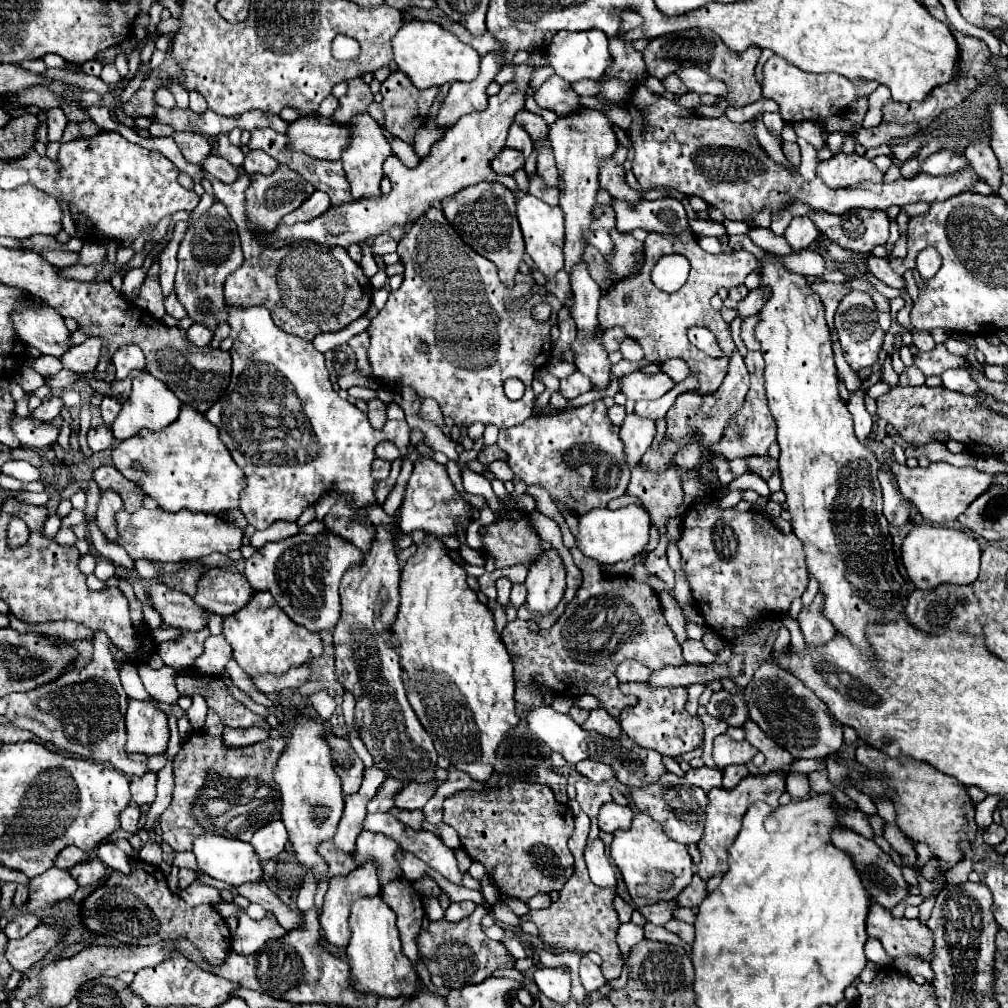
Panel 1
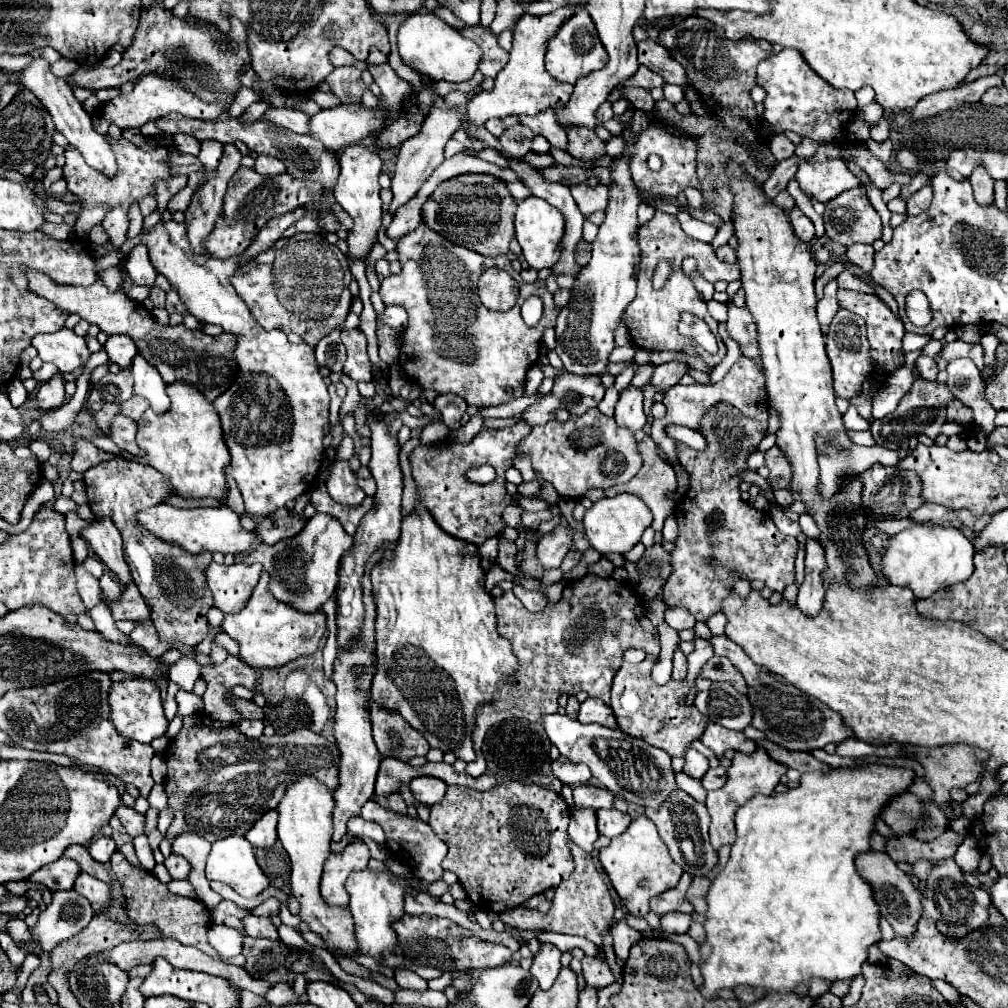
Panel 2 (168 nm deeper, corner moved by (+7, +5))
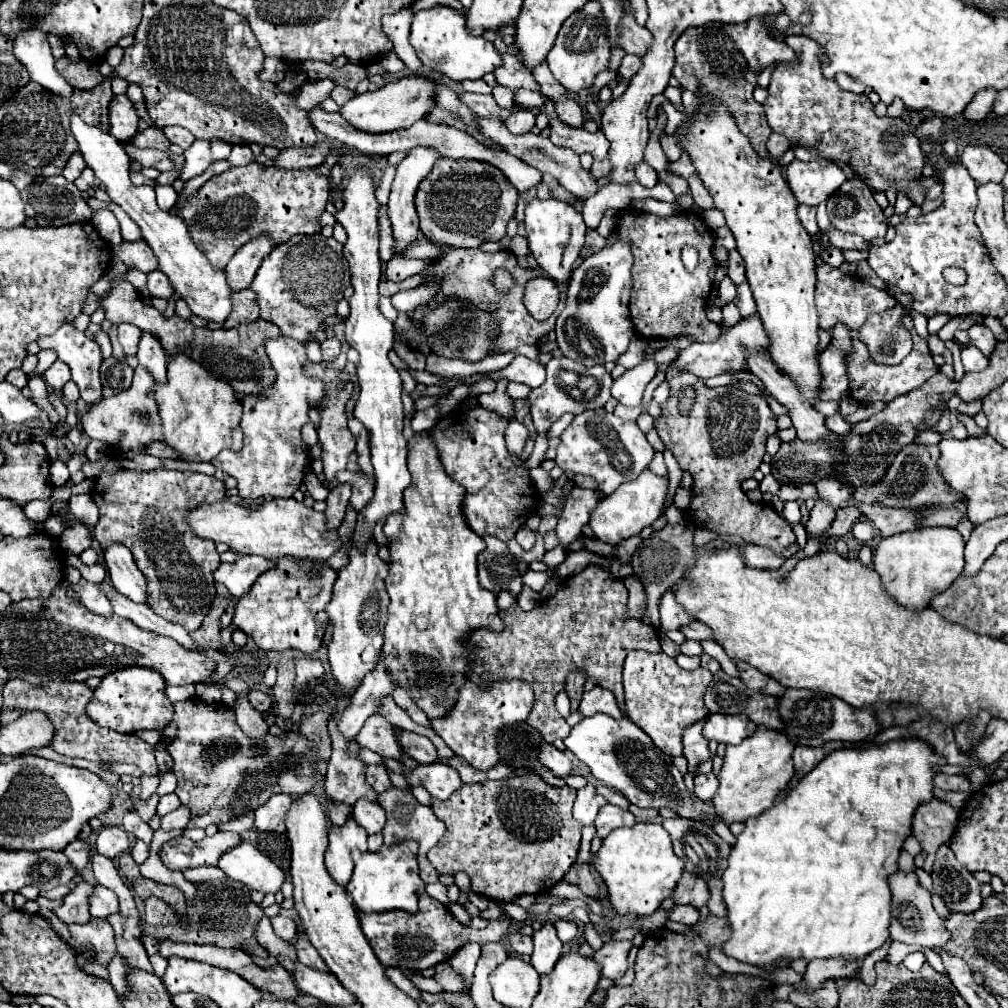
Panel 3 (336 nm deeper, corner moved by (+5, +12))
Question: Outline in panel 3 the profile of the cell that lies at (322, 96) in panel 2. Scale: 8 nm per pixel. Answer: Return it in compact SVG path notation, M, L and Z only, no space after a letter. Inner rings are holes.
M337 85L335 89L333 89L333 93L331 93L331 99L339 105L339 107L343 107L351 97L355 95L355 91L349 91L347 87L341 87L341 85Z

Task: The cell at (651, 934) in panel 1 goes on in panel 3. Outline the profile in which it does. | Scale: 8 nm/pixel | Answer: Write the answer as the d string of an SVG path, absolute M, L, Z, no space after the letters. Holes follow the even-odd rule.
M813 959L805 971L805 981L797 985L799 991L817 989L825 979L841 979L841 977L855 977L861 965L849 959Z

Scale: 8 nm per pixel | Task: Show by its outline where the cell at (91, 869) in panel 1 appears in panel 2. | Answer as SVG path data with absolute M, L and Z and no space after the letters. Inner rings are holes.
M81 872L77 876L75 890L91 902L95 912L109 904L109 886L105 882L101 882L99 878L91 878L91 874L87 874L87 872Z

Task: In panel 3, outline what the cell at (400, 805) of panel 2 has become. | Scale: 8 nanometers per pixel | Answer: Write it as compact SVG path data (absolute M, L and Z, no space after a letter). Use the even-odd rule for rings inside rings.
M367 765L365 767L365 779L375 789L375 793L383 793L391 787L391 781L389 781L383 765Z

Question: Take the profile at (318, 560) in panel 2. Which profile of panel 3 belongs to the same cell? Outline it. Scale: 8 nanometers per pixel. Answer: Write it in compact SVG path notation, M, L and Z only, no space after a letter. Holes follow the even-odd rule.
M339 483L337 487L333 487L327 495L327 509L325 515L329 517L329 527L337 529L345 517L347 505L349 505L349 497L351 497L351 485L349 483Z

